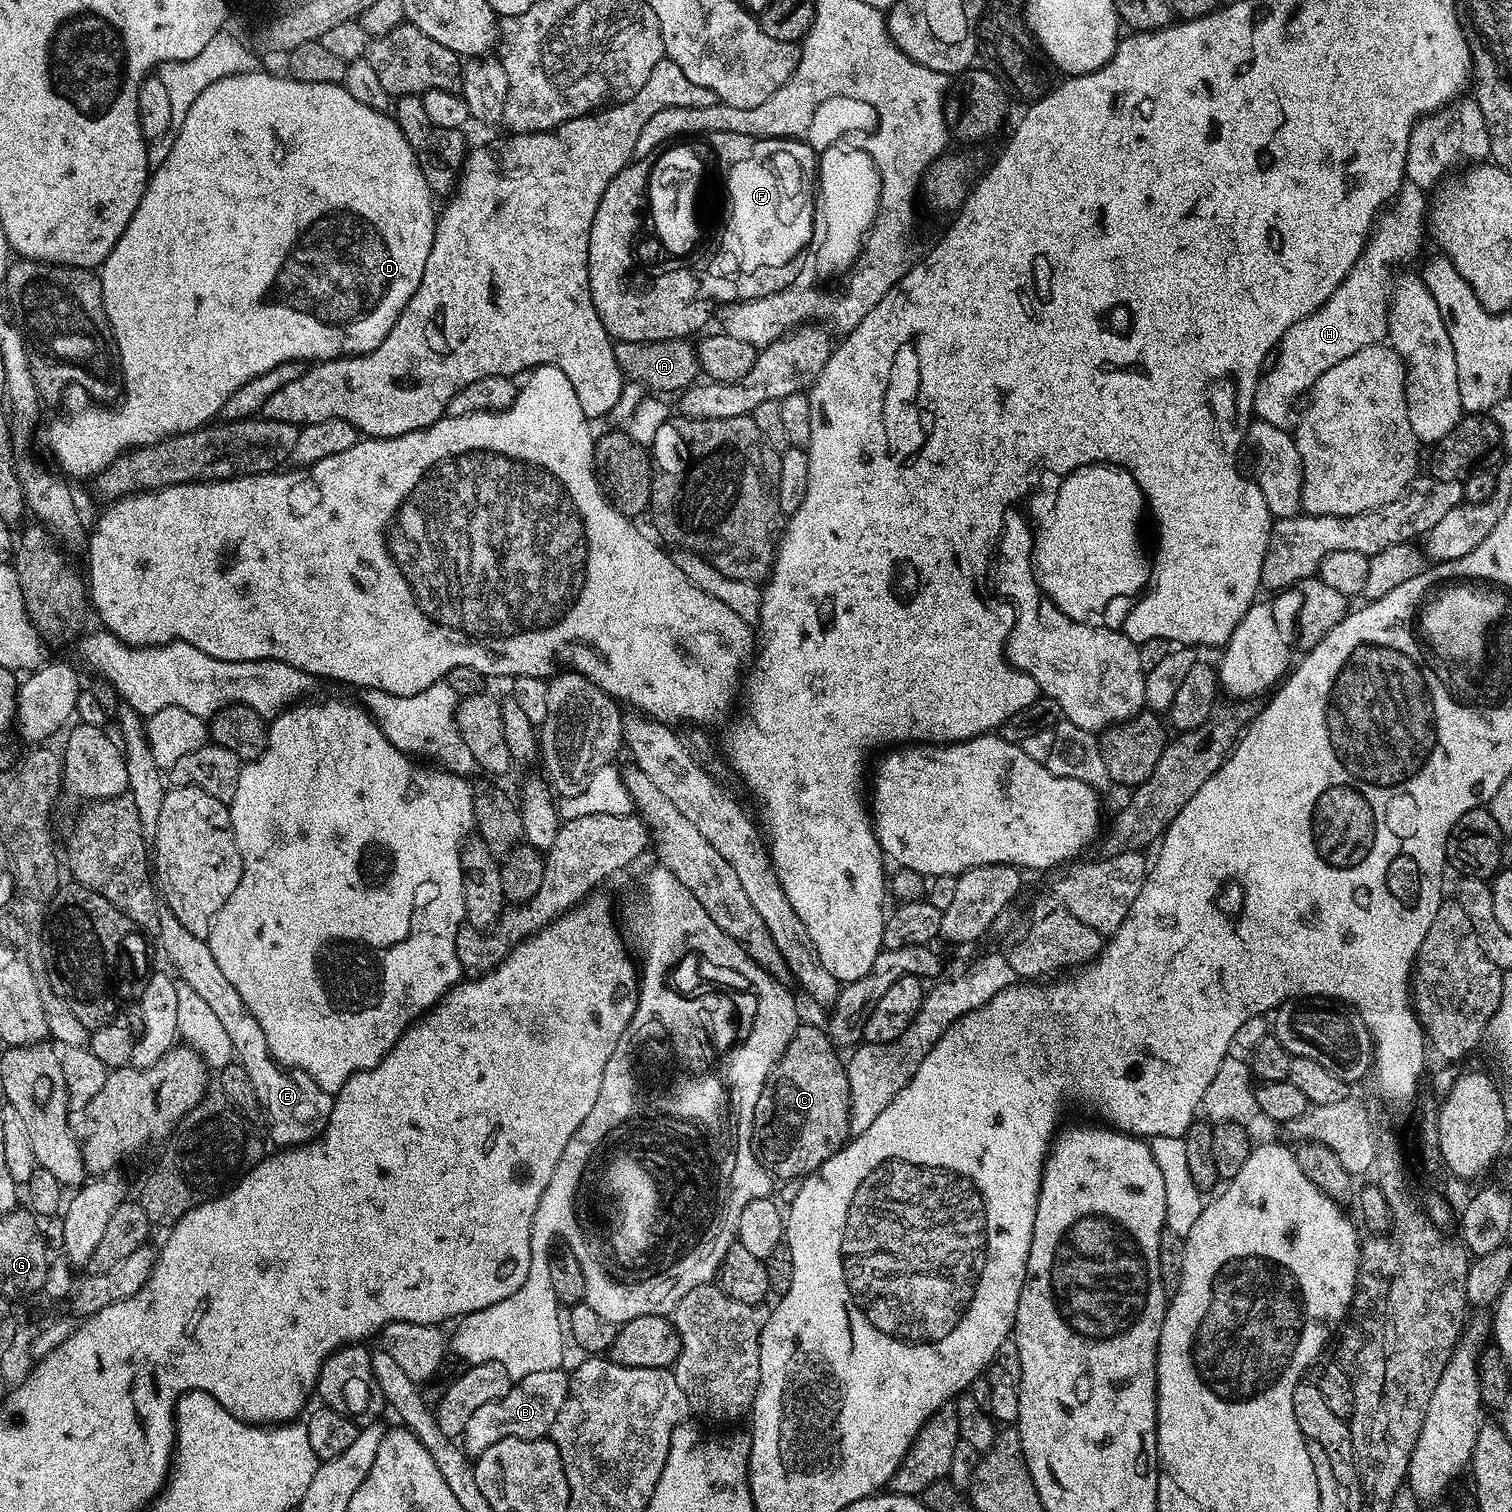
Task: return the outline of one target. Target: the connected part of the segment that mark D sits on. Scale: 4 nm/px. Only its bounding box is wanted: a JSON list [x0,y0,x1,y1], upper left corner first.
[48,70,438,478]

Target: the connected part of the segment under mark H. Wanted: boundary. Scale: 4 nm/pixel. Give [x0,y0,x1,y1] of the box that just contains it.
[1254,179,1426,429]

